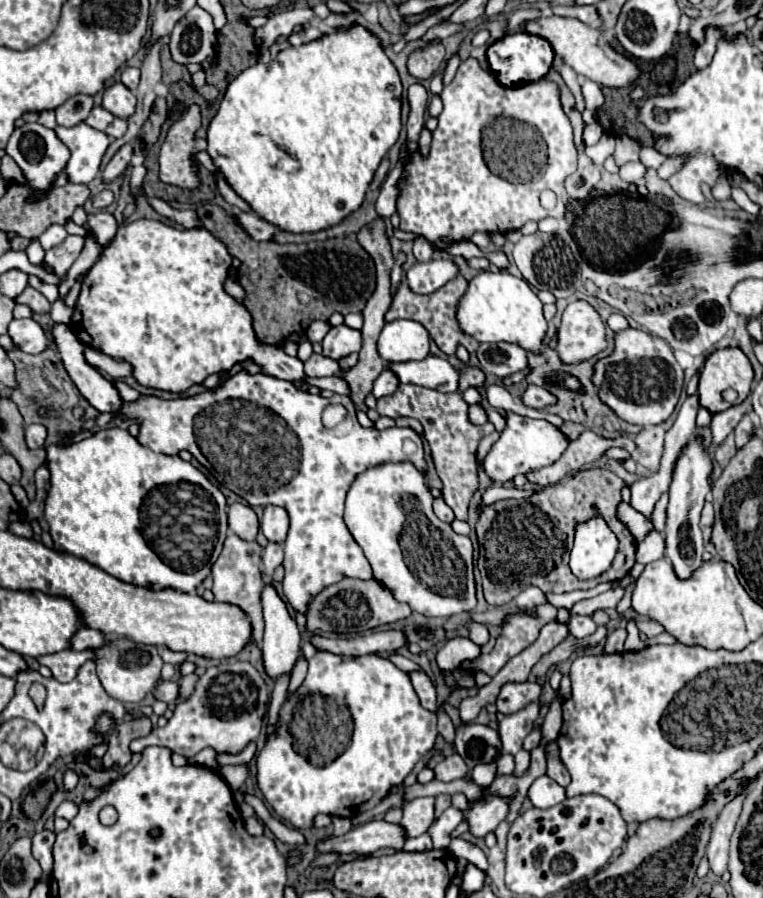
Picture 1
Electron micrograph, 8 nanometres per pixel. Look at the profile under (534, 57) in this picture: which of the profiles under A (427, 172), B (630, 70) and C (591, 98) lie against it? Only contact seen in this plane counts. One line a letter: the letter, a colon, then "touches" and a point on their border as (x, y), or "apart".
A: touches (513, 86)
B: touches (544, 39)
C: apart

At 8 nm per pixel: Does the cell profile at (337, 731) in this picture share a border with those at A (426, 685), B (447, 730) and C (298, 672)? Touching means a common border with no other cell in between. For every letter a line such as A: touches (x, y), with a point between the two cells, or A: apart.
A: touches (418, 696)
B: touches (436, 724)
C: touches (305, 675)

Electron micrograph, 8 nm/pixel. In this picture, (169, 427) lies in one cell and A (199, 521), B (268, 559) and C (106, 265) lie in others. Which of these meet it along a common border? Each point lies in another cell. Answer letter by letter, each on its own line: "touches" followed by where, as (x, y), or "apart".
A: touches (152, 450)
B: touches (283, 554)
C: touches (278, 378)

